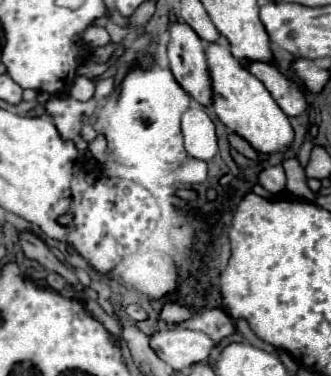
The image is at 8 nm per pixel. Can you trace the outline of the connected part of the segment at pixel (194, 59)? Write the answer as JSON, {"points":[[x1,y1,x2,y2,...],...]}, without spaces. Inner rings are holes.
{"points":[[182,23,170,25,168,59,174,79,194,101,204,107,212,105,212,81,206,69,206,47,198,35]]}

